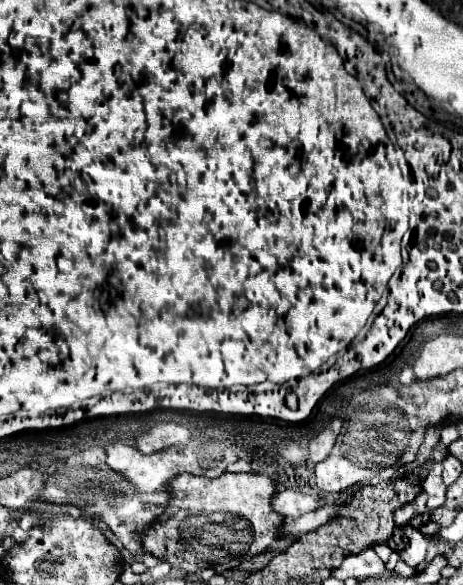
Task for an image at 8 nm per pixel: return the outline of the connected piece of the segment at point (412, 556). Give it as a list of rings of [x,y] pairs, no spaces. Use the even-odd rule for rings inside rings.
[[[409,523],[407,525],[403,525],[403,531],[405,531],[405,537],[409,539],[409,547],[407,549],[403,549],[399,555],[393,551],[390,558],[395,555],[397,557],[397,562],[401,559],[401,561],[405,561],[407,565],[419,565],[419,561],[423,561],[423,557],[425,557],[425,549],[427,549],[427,545],[429,545],[429,539],[427,537],[423,537],[415,527],[411,527]]]

